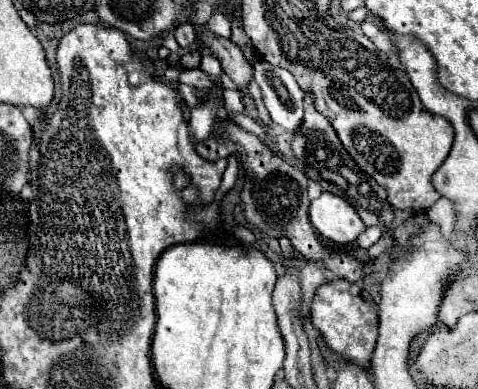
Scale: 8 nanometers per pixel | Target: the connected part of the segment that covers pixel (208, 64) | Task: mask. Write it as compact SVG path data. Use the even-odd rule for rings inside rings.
M204 50L204 54L202 54L202 64L200 64L200 68L202 68L206 74L222 76L222 68L218 66L218 60L216 60L216 58L212 58L206 50Z

